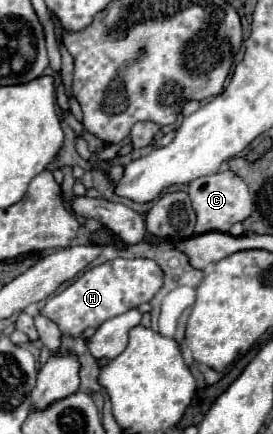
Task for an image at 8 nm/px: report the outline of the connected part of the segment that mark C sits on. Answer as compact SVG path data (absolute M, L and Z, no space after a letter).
M231 170L195 178L193 182L189 182L187 192L191 196L191 204L193 204L195 214L197 214L197 224L195 224L197 234L211 232L211 230L229 232L229 228L235 222L243 222L251 214L251 208L253 208L253 200L249 196L247 184L237 174L233 174Z

